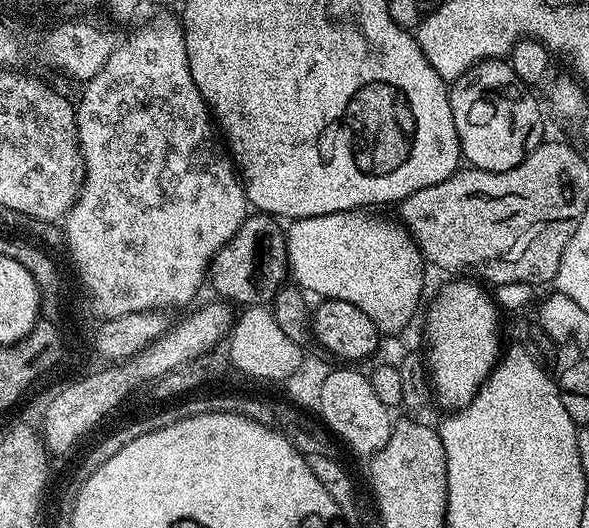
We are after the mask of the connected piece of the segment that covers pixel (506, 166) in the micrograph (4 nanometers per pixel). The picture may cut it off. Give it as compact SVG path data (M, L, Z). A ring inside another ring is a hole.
M502 58L481 60L449 85L452 118L460 138L463 161L485 172L512 170L526 157L530 136L538 132L542 112L531 89Z

